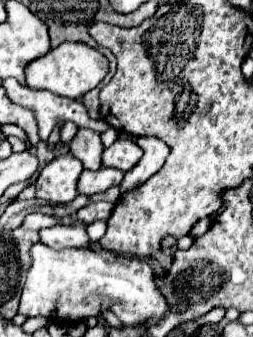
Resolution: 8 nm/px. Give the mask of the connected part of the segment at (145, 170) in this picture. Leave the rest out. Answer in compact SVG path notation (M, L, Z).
M141 136L141 138L137 140L137 144L143 148L145 154L143 154L143 158L137 162L137 166L133 166L133 168L125 174L123 182L119 184L121 192L129 192L129 190L137 188L139 184L143 184L145 180L149 180L157 170L161 170L163 162L165 162L165 158L167 158L167 154L169 154L169 146L167 146L163 140L155 138L155 136Z

